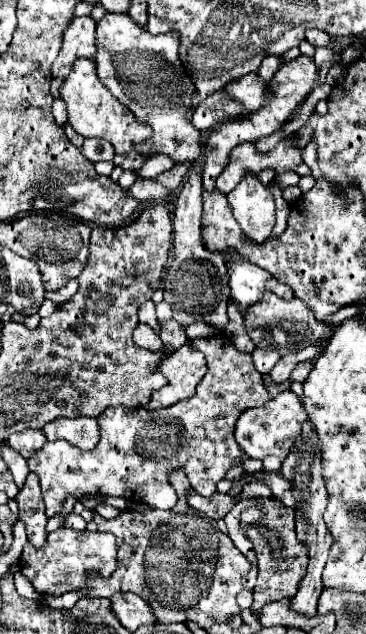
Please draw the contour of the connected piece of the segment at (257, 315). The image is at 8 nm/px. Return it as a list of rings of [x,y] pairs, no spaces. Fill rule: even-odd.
[[[264,292],[264,298],[260,300],[260,304],[252,306],[252,312],[248,312],[248,316],[244,316],[246,328],[250,332],[250,338],[256,346],[264,348],[264,350],[276,350],[280,356],[288,354],[288,352],[298,352],[304,346],[320,346],[324,348],[332,328],[330,324],[316,320],[314,312],[310,310],[310,306],[300,300],[298,296],[294,296],[290,302],[272,294],[272,292]]]

